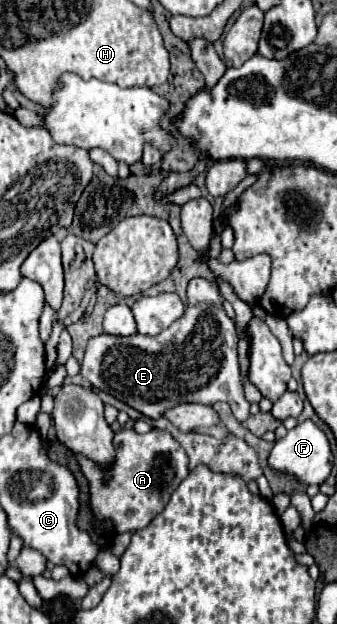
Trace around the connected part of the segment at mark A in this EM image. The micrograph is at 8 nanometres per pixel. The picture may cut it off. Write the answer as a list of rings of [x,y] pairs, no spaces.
[[[152,428],[146,434],[120,430],[114,434],[112,444],[116,448],[116,456],[108,468],[102,468],[82,454],[76,454],[76,460],[88,480],[94,518],[110,520],[118,532],[136,532],[146,528],[150,520],[164,510],[172,492],[188,476],[188,456],[170,432],[158,428]]]

